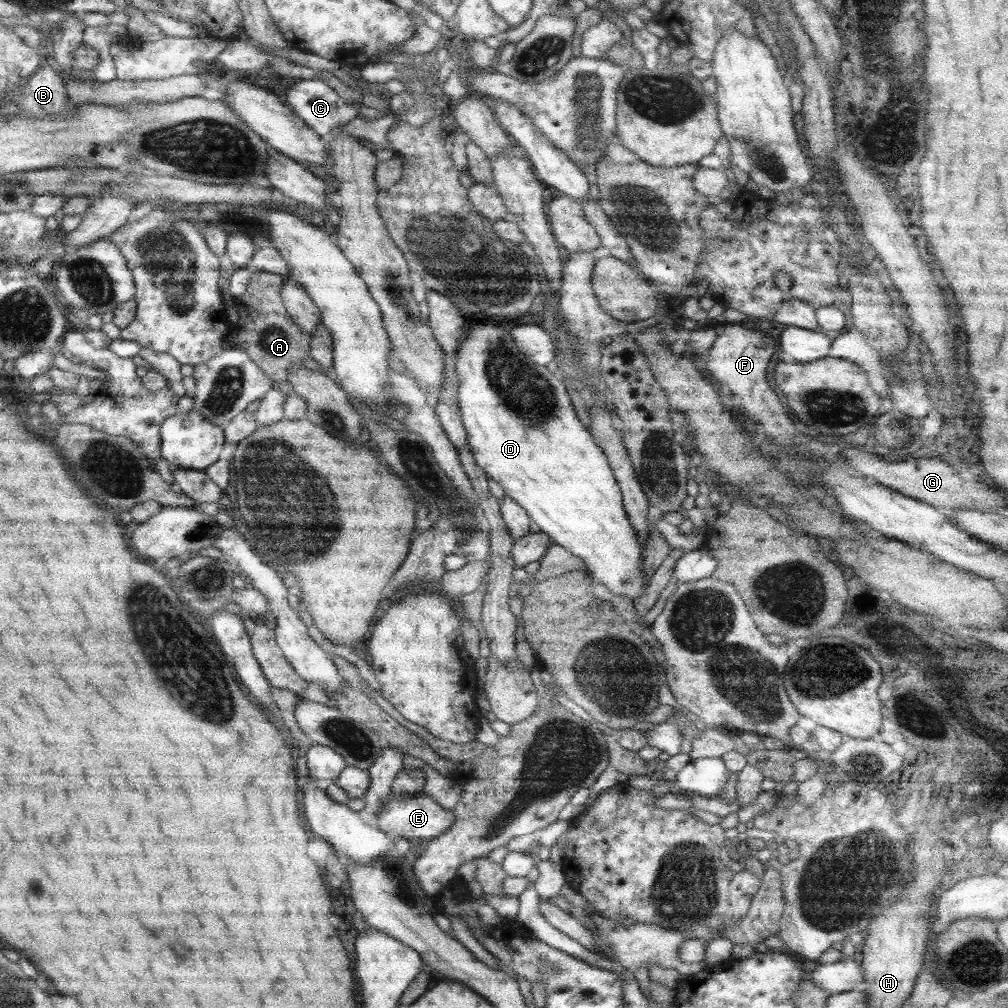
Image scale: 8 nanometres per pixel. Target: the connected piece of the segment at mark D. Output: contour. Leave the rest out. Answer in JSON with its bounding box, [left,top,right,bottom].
[454,324,646,600]

